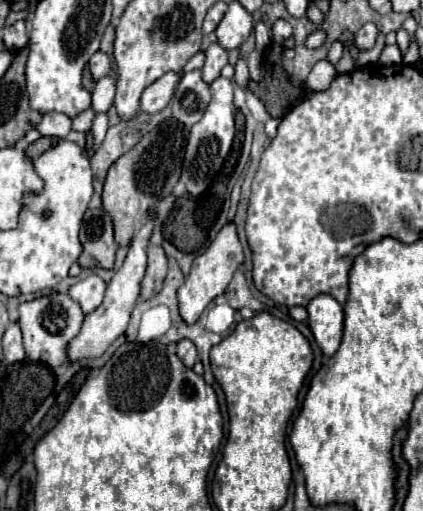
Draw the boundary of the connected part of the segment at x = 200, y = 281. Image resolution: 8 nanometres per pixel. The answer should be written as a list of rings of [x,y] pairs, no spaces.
[[[227,222],[217,238],[209,244],[209,248],[197,256],[193,260],[193,266],[191,266],[191,272],[189,276],[185,278],[185,284],[179,288],[177,292],[177,300],[179,300],[179,312],[183,316],[183,320],[187,324],[193,324],[197,322],[197,318],[201,316],[201,312],[219,296],[227,290],[235,270],[243,264],[243,246],[239,242],[239,236],[237,236],[237,224],[235,222]]]

